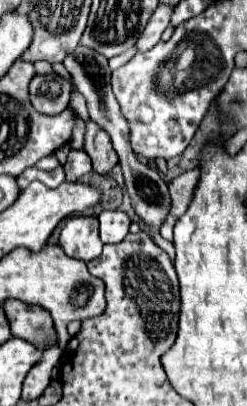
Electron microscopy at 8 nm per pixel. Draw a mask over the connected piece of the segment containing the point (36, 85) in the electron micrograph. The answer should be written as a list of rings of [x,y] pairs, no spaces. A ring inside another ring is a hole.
[[[35,74],[29,84],[31,104],[41,114],[59,114],[69,106],[71,82],[57,74]]]

